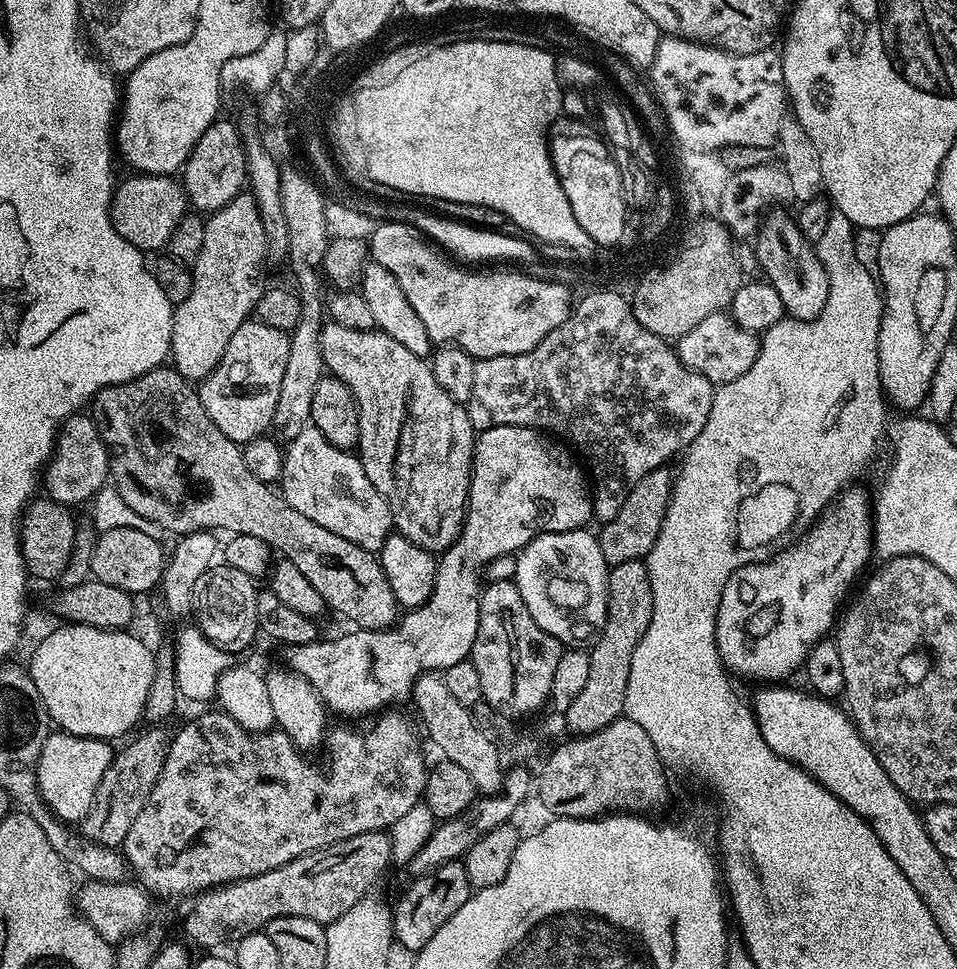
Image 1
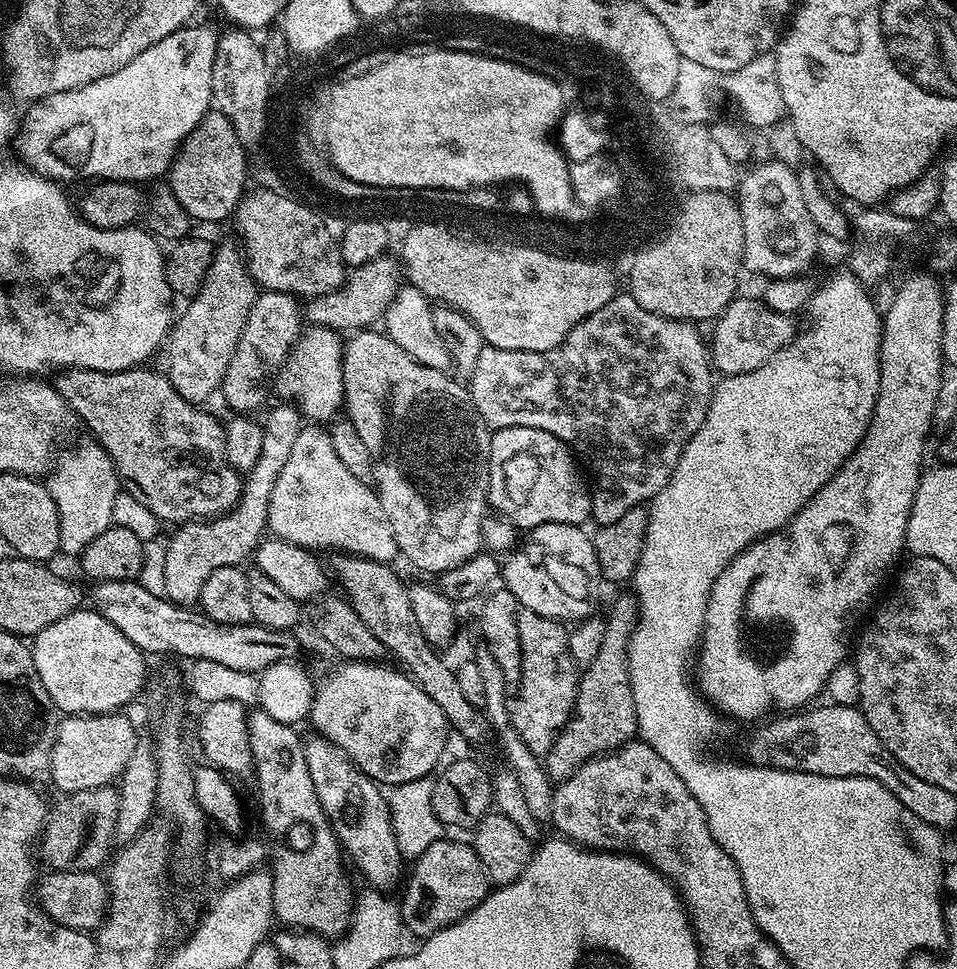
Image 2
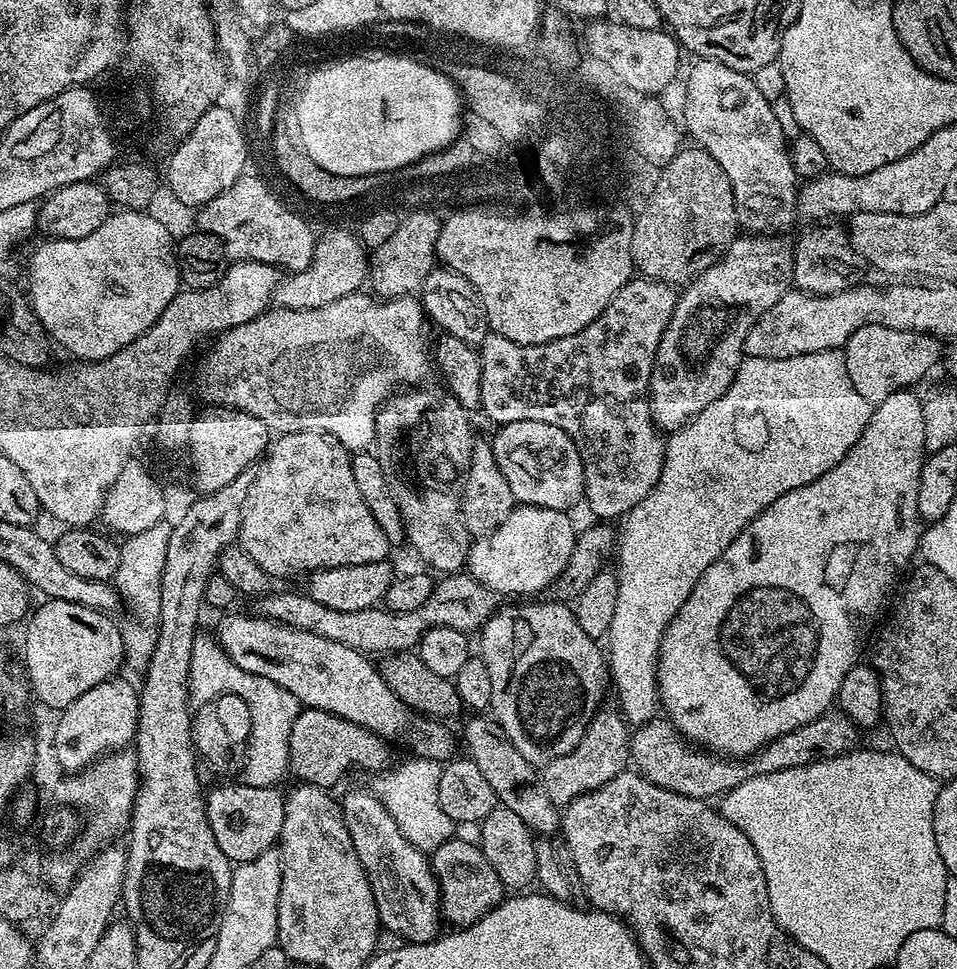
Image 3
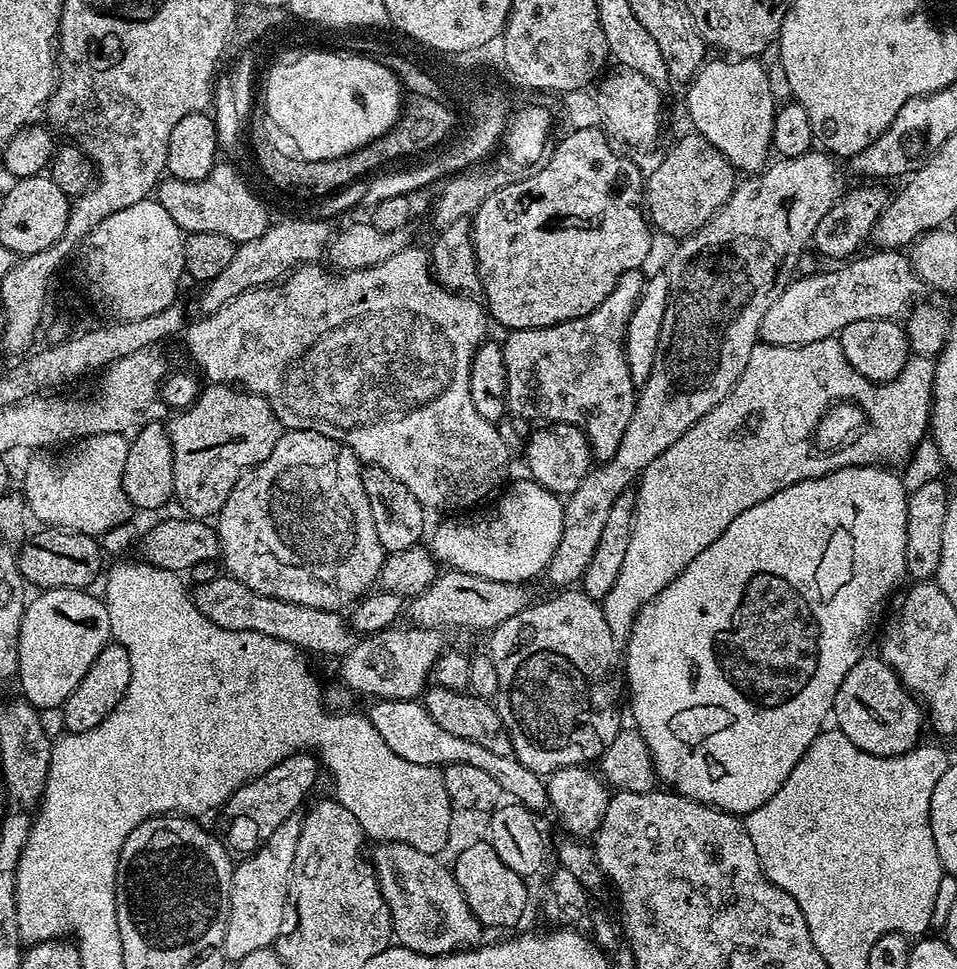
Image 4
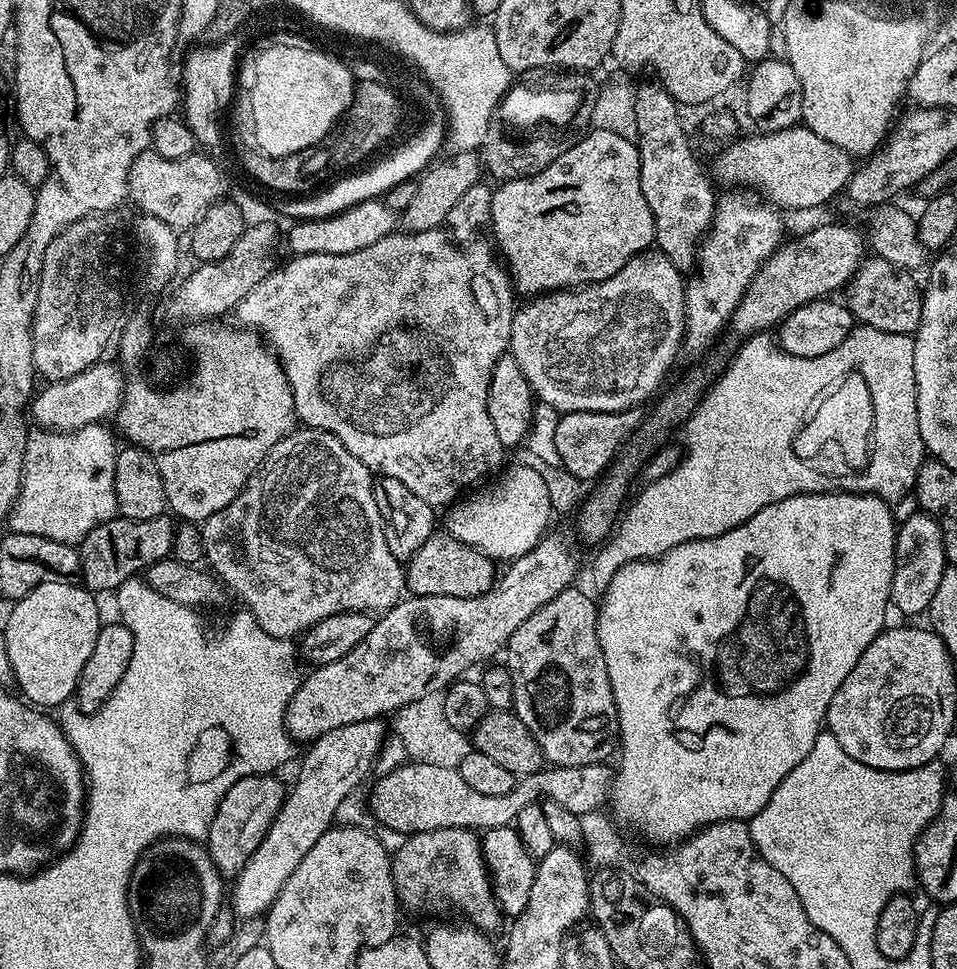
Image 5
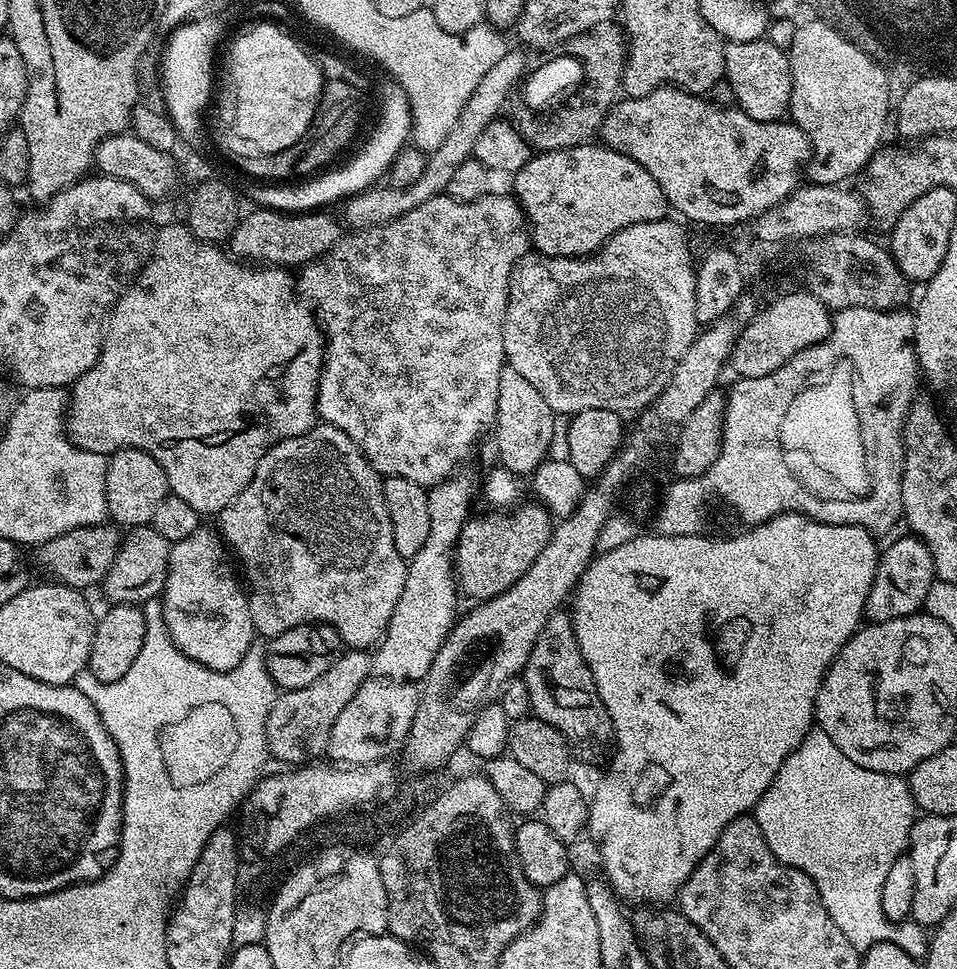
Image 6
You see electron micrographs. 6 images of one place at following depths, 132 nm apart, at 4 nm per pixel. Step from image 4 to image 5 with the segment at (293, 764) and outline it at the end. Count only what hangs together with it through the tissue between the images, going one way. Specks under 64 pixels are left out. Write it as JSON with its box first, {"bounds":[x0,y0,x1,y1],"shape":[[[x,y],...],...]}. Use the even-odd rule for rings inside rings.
{"bounds":[206,775,286,878],"shape":[[[279,775],[247,776],[230,790],[222,798],[218,810],[214,814],[214,822],[210,822],[206,837],[206,847],[214,866],[225,878],[234,878],[246,866],[250,854],[258,850],[262,838],[266,838],[266,830],[274,822],[278,810],[284,805],[286,784],[279,780]]]}

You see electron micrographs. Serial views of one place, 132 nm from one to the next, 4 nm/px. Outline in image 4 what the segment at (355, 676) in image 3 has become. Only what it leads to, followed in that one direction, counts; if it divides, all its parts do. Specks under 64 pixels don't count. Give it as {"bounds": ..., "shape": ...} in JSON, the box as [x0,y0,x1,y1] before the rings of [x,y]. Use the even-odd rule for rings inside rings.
{"bounds":[366,699,549,814],"shape":[[[419,699],[377,700],[371,706],[373,708],[367,709],[366,712],[368,721],[374,726],[374,730],[378,730],[378,734],[382,734],[382,742],[386,742],[386,746],[390,746],[390,750],[394,750],[394,754],[398,754],[398,758],[406,758],[406,762],[433,766],[446,764],[479,766],[480,769],[486,770],[486,774],[490,774],[490,778],[494,778],[494,782],[498,782],[501,793],[505,797],[524,804],[531,812],[537,814],[543,813],[543,808],[549,807],[548,786],[545,777],[538,775],[534,770],[526,770],[526,766],[522,766],[522,762],[518,762],[513,755],[493,754],[490,750],[485,750],[483,746],[478,746],[478,742],[470,742],[470,738],[458,738],[458,734],[450,734],[447,730],[442,730],[442,726],[438,726],[438,722],[434,722],[434,718],[430,718],[430,714],[424,709],[424,705]]]}

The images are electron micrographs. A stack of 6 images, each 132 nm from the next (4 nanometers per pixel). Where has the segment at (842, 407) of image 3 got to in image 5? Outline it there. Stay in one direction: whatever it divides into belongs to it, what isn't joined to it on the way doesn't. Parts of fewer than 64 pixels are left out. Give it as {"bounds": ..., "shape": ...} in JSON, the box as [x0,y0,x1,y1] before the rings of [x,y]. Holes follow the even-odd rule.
{"bounds":[574,326,926,600],"shape":[[[856,326],[837,348],[812,358],[785,352],[768,334],[753,334],[741,344],[744,345],[737,350],[728,369],[717,380],[715,377],[714,383],[700,397],[700,404],[683,425],[682,459],[666,474],[666,478],[658,478],[658,482],[650,482],[639,489],[641,492],[637,494],[636,501],[634,496],[612,534],[595,549],[596,557],[589,564],[588,561],[581,563],[574,586],[579,592],[586,594],[586,598],[596,600],[603,596],[610,586],[610,578],[614,578],[616,571],[630,560],[654,560],[682,542],[726,534],[742,526],[742,522],[754,518],[754,514],[758,514],[758,510],[762,510],[767,504],[803,492],[824,491],[819,476],[800,464],[796,456],[792,456],[788,440],[792,440],[791,436],[800,423],[805,407],[817,397],[821,388],[836,380],[836,376],[840,376],[844,368],[860,368],[860,372],[864,372],[876,402],[877,456],[872,457],[872,468],[868,472],[869,481],[864,486],[865,491],[880,496],[883,500],[895,502],[915,489],[916,475],[924,465],[926,451],[918,428],[918,410],[915,409],[912,336]]]}

